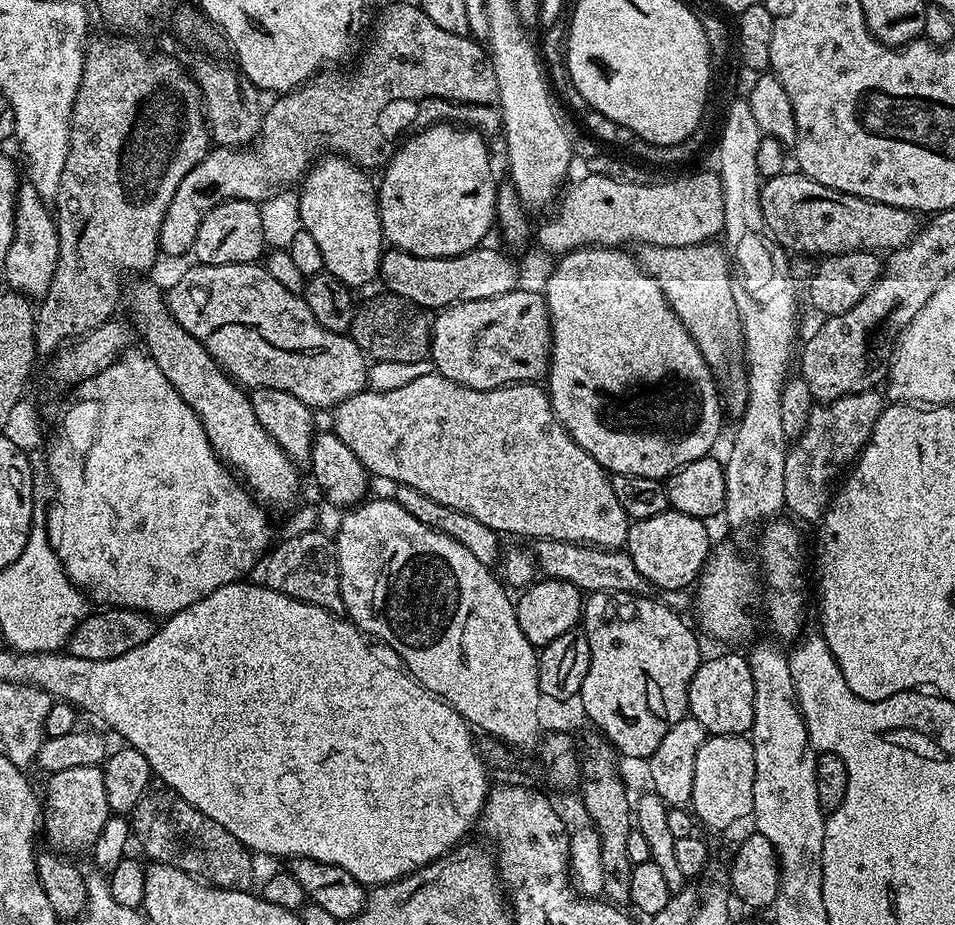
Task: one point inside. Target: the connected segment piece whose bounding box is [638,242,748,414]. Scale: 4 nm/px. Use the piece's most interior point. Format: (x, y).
(696, 281)

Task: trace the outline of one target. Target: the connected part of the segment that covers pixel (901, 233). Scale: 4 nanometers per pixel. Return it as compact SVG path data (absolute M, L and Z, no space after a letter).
M783 172L763 181L763 218L776 241L791 253L844 255L861 250L903 248L920 228L919 217L904 208L846 195L814 182L801 172Z

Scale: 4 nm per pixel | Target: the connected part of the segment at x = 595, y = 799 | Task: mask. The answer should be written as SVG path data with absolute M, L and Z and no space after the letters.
M595 739L588 744L588 761L585 764L583 761L582 779L579 781L578 789L580 788L580 796L584 799L586 815L612 816L598 828L602 846L602 886L604 887L602 896L607 903L624 906L630 901L630 874L633 864L626 850L626 840L634 829L629 820L634 812L634 804L630 796L628 800L623 778L616 773L616 764L612 761L612 756L614 757L612 745L603 739Z

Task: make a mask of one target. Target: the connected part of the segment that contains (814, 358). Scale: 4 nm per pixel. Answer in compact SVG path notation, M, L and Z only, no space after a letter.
M900 268L900 276L896 280L887 280L881 275L872 289L868 299L855 304L848 312L838 316L829 316L823 322L820 332L816 332L804 344L804 353L800 356L799 375L810 386L813 401L827 402L837 400L840 396L872 390L877 387L872 375L876 368L864 349L864 332L868 332L876 323L887 321L888 311L892 308L892 300L896 300L896 292L900 296L908 296L908 300L916 300L920 292L912 288L912 284L920 284L920 280L912 280L912 268Z

